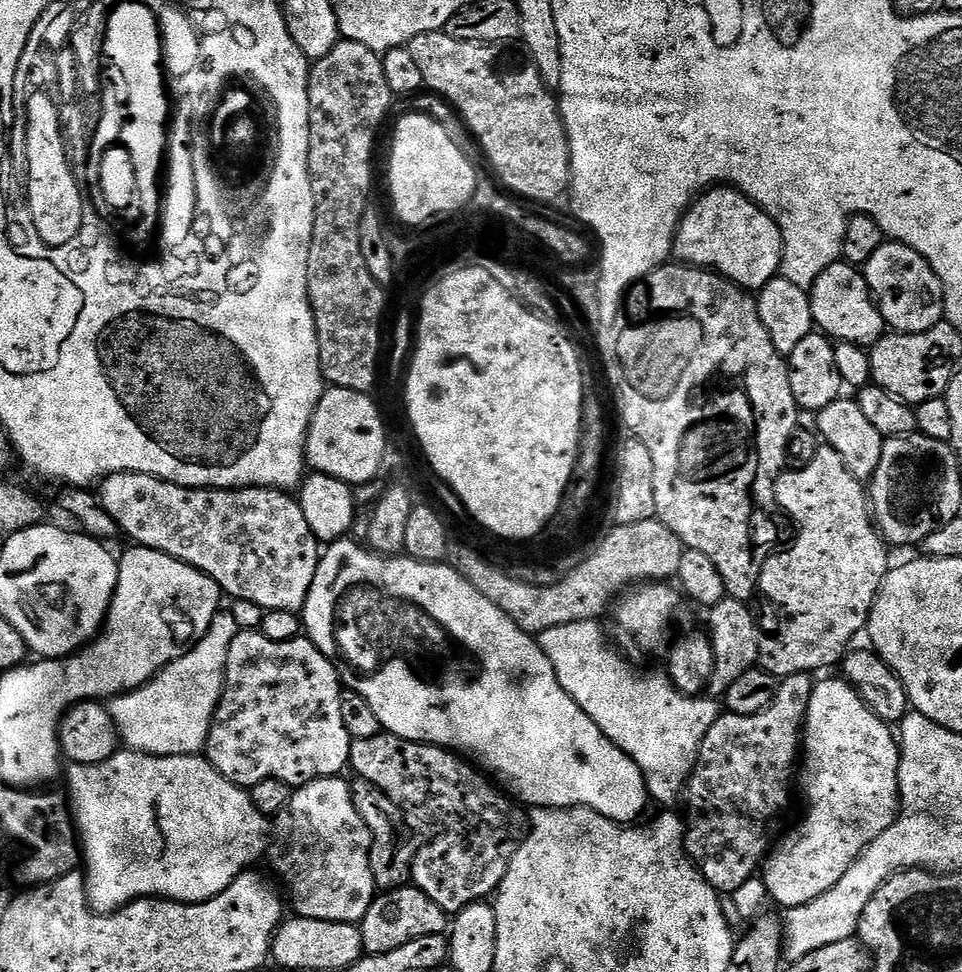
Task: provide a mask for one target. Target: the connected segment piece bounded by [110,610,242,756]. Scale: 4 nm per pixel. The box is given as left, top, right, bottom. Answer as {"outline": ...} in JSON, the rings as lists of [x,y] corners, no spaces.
{"outline":[[[231,610],[217,612],[211,630],[185,656],[164,667],[149,684],[111,697],[110,711],[116,728],[120,731],[120,739],[131,751],[145,752],[151,756],[194,756],[205,751],[212,719],[220,705],[220,695],[224,692],[224,674],[228,671],[230,642],[234,642],[240,631],[242,630],[238,622],[234,622]]]}

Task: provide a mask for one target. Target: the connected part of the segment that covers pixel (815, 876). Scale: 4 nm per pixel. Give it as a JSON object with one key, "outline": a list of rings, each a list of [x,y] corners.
{"outline":[[[837,678],[824,680],[821,684],[819,681],[813,687],[808,717],[804,719],[802,767],[798,772],[798,784],[804,787],[808,809],[804,812],[804,821],[785,834],[784,841],[767,853],[762,864],[765,893],[771,899],[773,896],[781,904],[781,909],[797,908],[826,894],[826,890],[835,886],[842,874],[850,870],[866,846],[870,846],[878,834],[882,834],[896,821],[902,807],[899,769],[900,745],[893,729],[882,718],[878,718],[878,714],[871,712],[847,680]]]}

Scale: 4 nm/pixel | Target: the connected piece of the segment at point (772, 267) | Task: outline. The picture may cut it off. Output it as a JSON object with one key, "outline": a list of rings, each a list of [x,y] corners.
{"outline":[[[713,186],[707,192],[693,200],[688,211],[680,219],[680,229],[676,232],[674,256],[677,261],[689,266],[718,272],[727,280],[732,280],[745,290],[765,288],[771,280],[775,280],[782,262],[782,234],[780,227],[758,207],[750,197],[737,192],[731,186]]]}

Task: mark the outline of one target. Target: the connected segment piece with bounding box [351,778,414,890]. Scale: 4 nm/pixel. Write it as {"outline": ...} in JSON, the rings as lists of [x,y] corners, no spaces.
{"outline":[[[356,778],[351,781],[351,786],[354,806],[358,806],[366,826],[372,832],[370,874],[374,874],[377,889],[405,887],[412,878],[414,859],[414,844],[408,841],[408,828],[404,825],[405,817],[396,807],[396,803],[385,792],[378,790],[378,786],[374,786],[374,782]]]}

